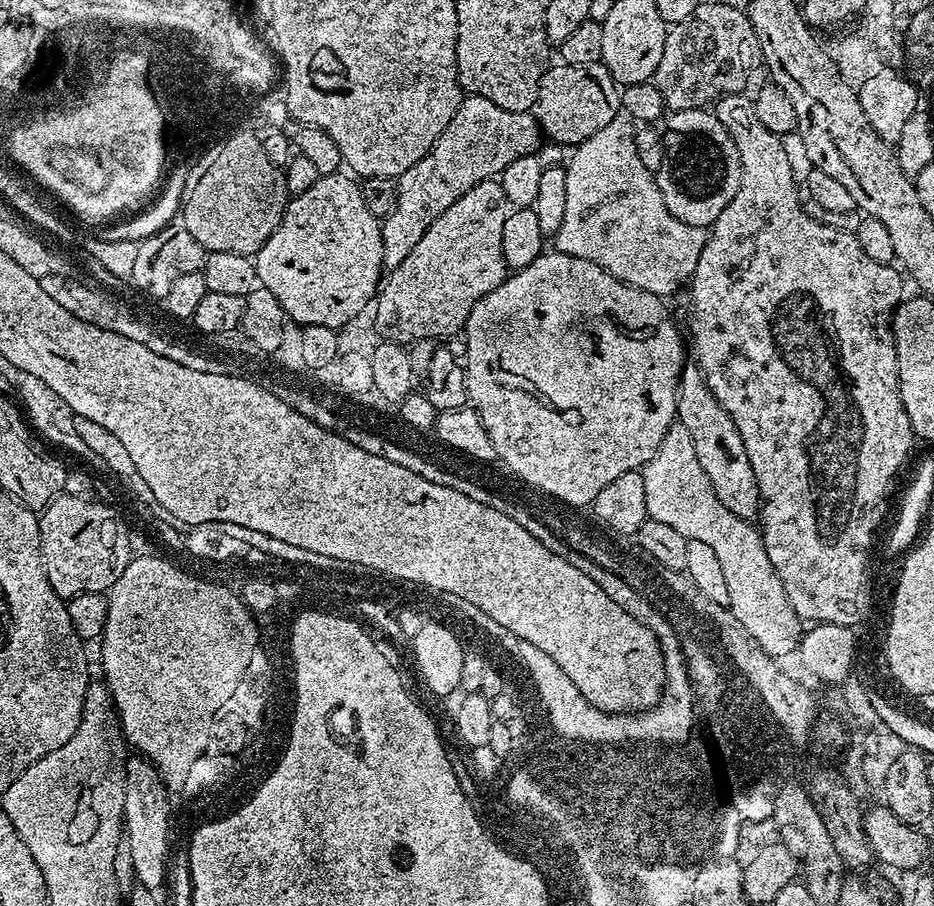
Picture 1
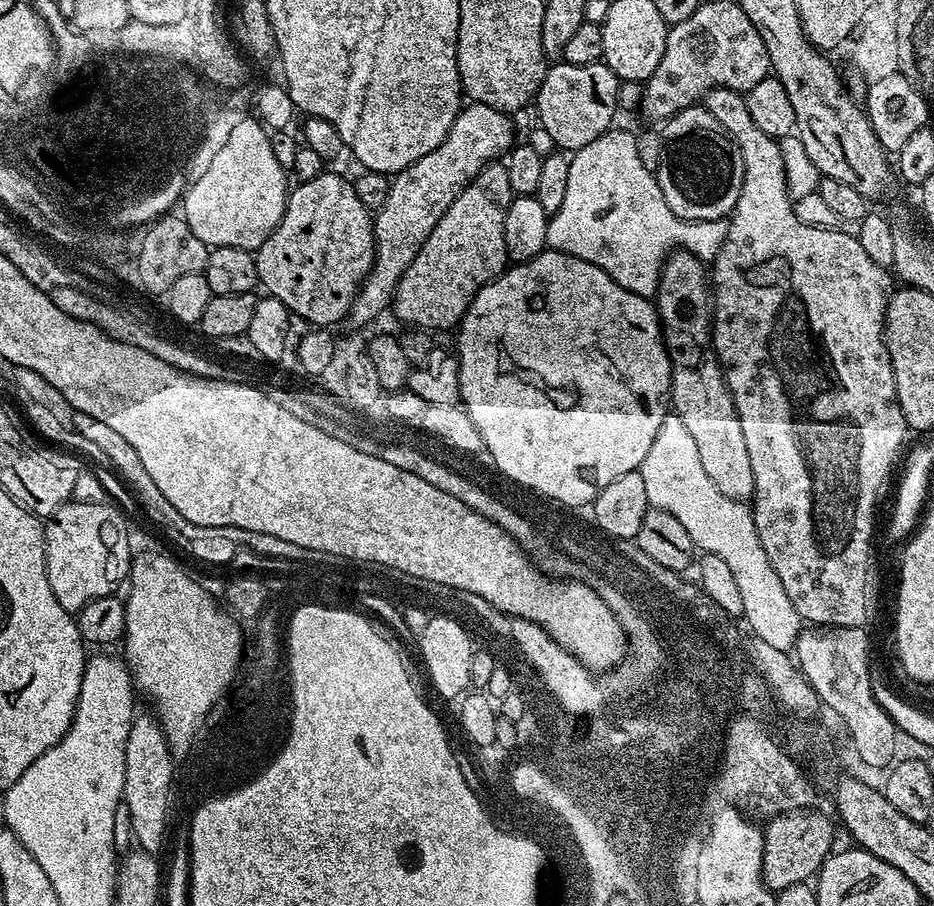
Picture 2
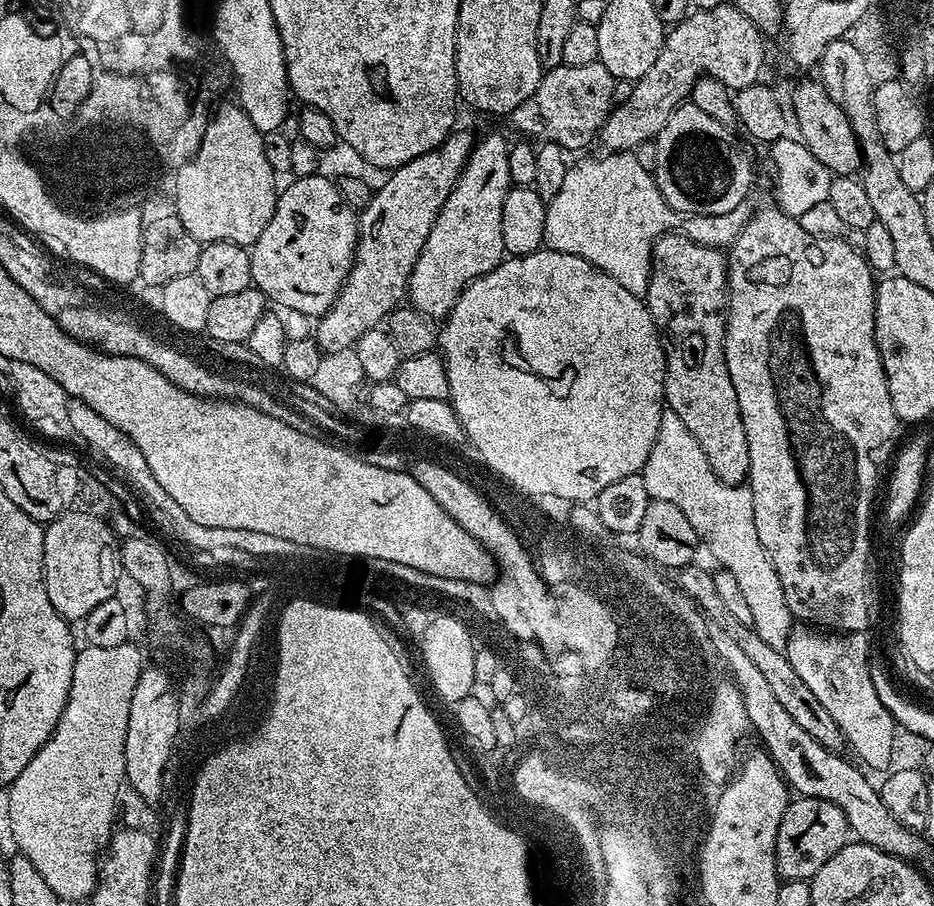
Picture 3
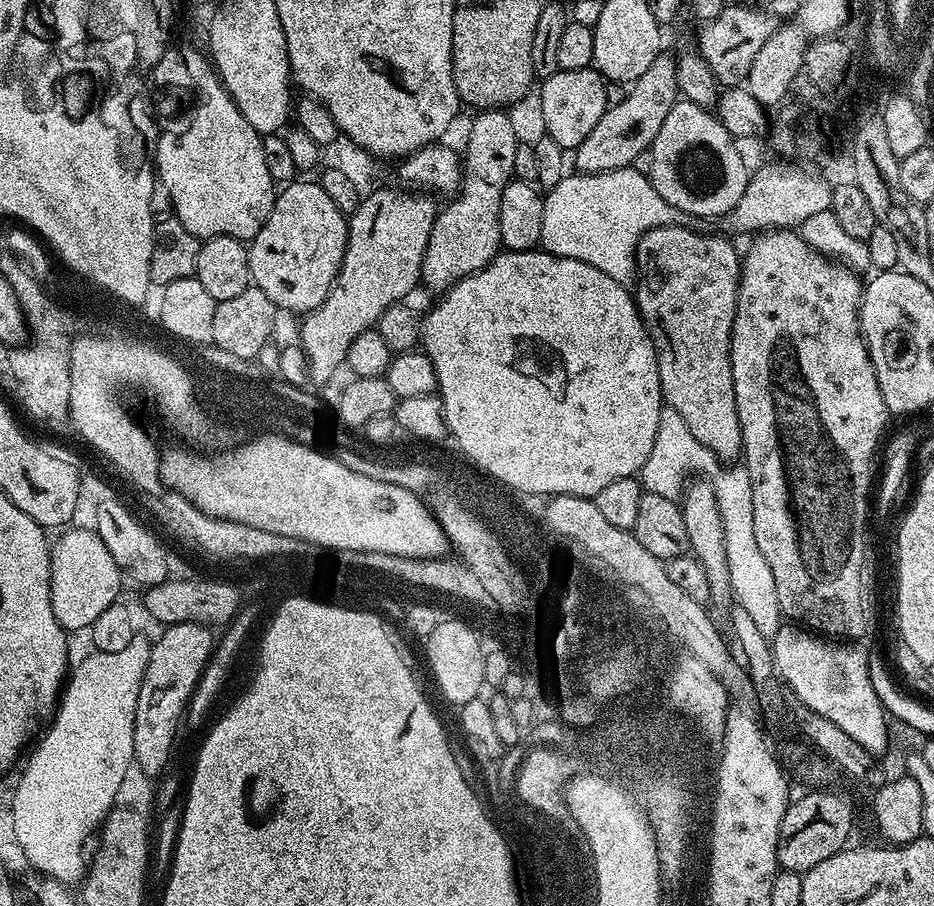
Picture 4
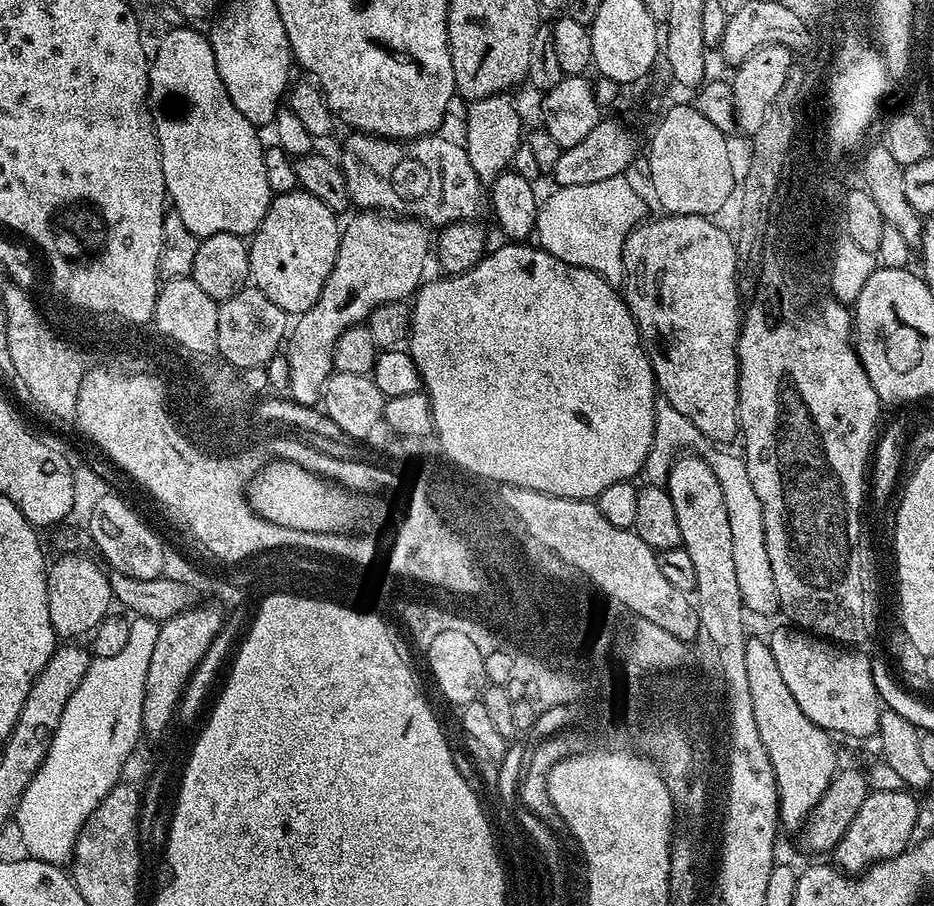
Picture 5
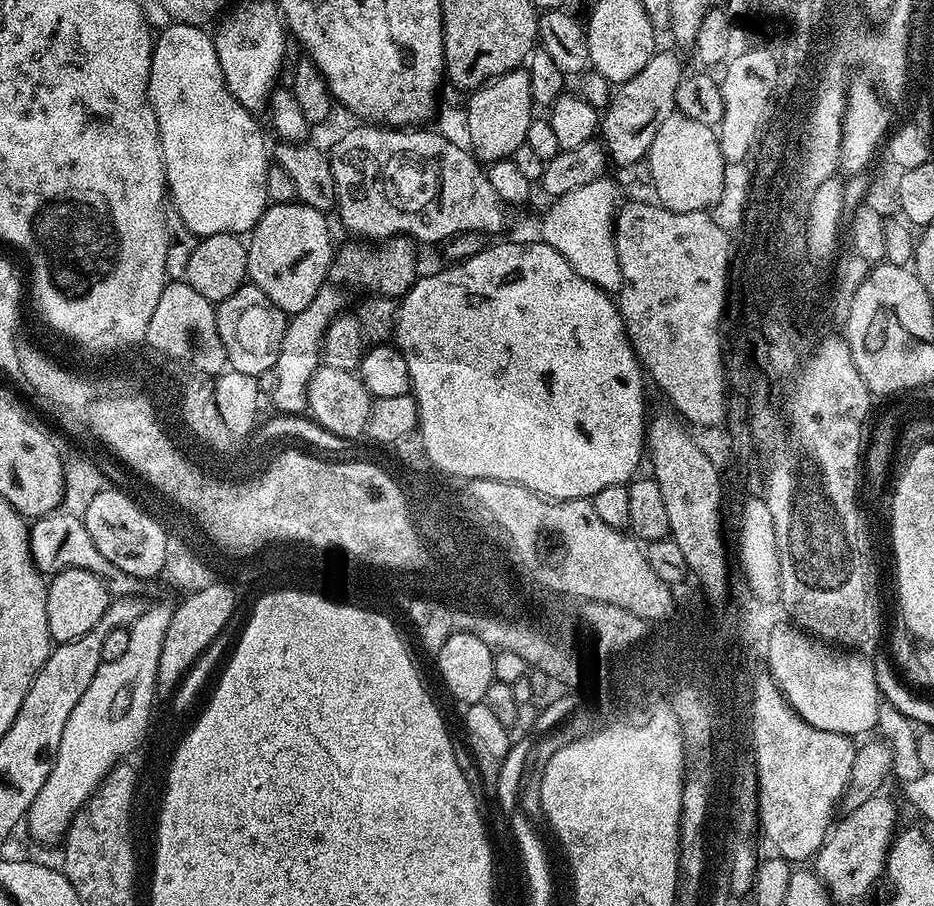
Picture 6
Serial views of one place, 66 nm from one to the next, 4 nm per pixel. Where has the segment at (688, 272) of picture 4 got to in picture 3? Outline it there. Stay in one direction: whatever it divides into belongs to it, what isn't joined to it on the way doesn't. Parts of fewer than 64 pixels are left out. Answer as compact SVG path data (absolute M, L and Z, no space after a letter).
M677 231L668 232L662 238L658 238L652 247L652 273L648 283L646 303L652 320L656 324L656 329L660 332L660 342L664 346L664 398L667 407L674 414L678 414L678 418L682 418L682 426L686 426L686 430L690 430L690 434L694 434L698 446L702 446L702 454L706 454L706 462L710 466L710 470L714 470L714 474L718 474L718 478L722 482L743 485L748 479L748 471L750 470L750 450L746 446L746 430L742 426L738 394L734 394L734 382L730 382L730 370L726 366L726 354L724 353L724 322L728 303L728 262L725 253L719 248L702 246Z

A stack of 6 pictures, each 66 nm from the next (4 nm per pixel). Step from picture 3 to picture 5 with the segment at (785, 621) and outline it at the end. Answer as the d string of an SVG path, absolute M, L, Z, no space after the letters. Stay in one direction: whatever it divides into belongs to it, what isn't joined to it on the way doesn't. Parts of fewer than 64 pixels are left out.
M660 398L656 402L654 414L654 438L652 448L642 469L647 483L660 486L668 479L668 472L678 450L691 450L700 456L714 470L714 478L718 478L718 485L725 496L726 510L729 514L730 531L734 546L734 565L737 571L738 588L741 591L741 602L749 613L757 612L758 615L771 617L780 612L780 599L778 586L774 586L774 570L770 570L770 554L766 554L766 534L762 522L762 502L758 502L758 494L754 494L754 486L750 486L750 474L743 455L732 452L723 452L723 447L717 446L707 436L685 418L678 414L670 402Z

